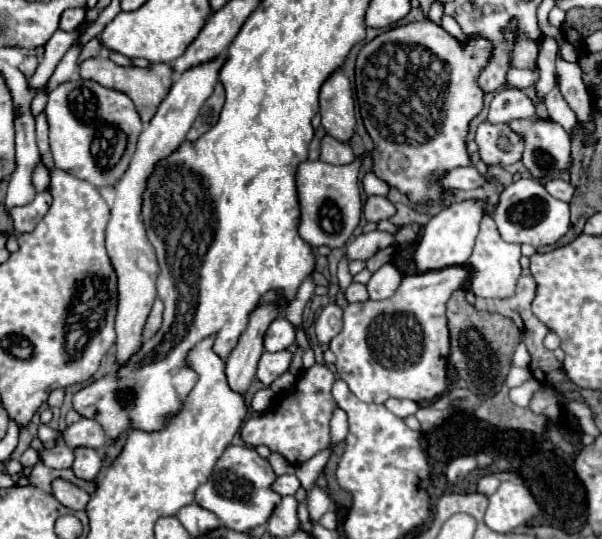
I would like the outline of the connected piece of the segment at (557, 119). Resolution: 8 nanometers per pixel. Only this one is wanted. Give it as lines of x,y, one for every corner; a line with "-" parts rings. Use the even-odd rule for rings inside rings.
556,75
556,87
546,95
546,109
548,109
548,117
554,123
560,123
568,133
572,131
572,125
576,125
576,115
574,111
568,107
566,99
562,97
560,89
558,89
558,75

